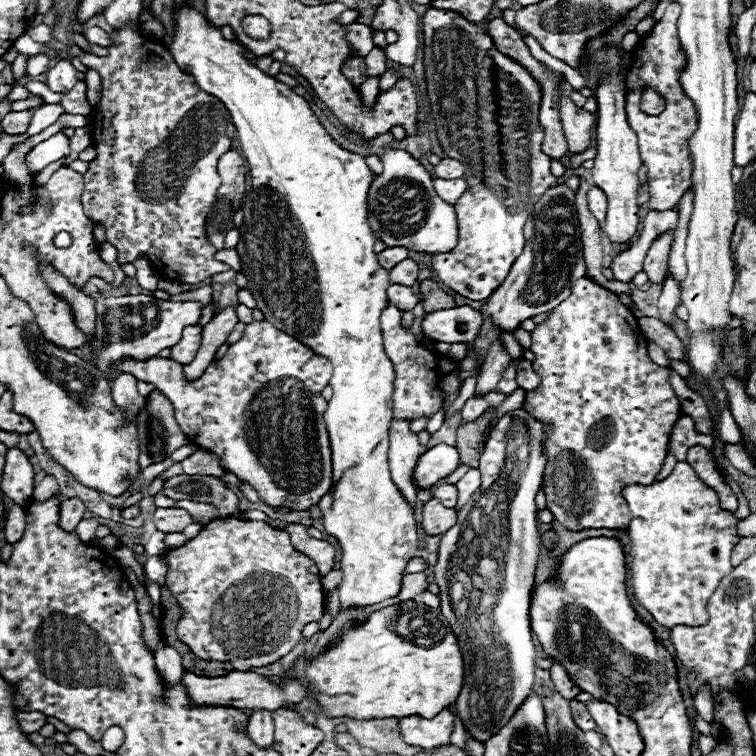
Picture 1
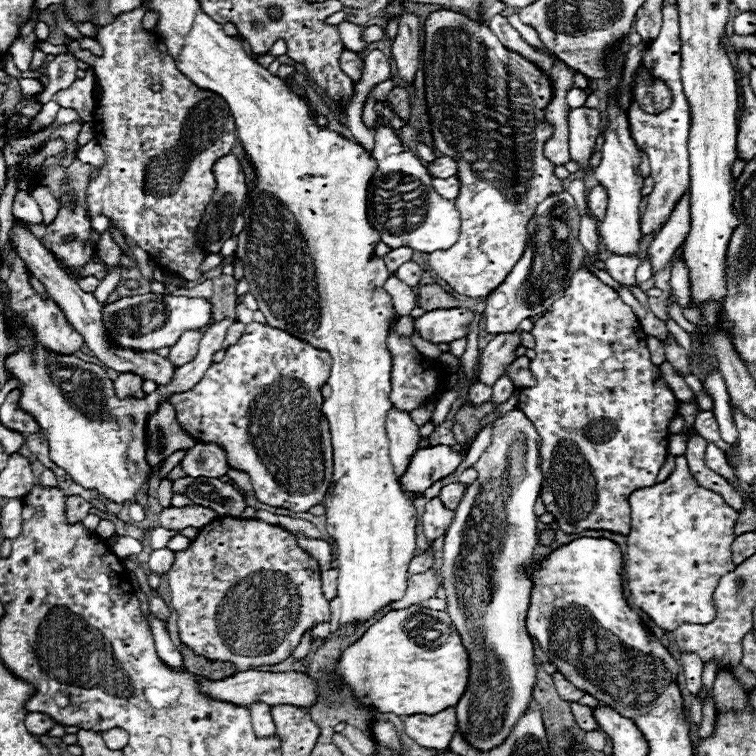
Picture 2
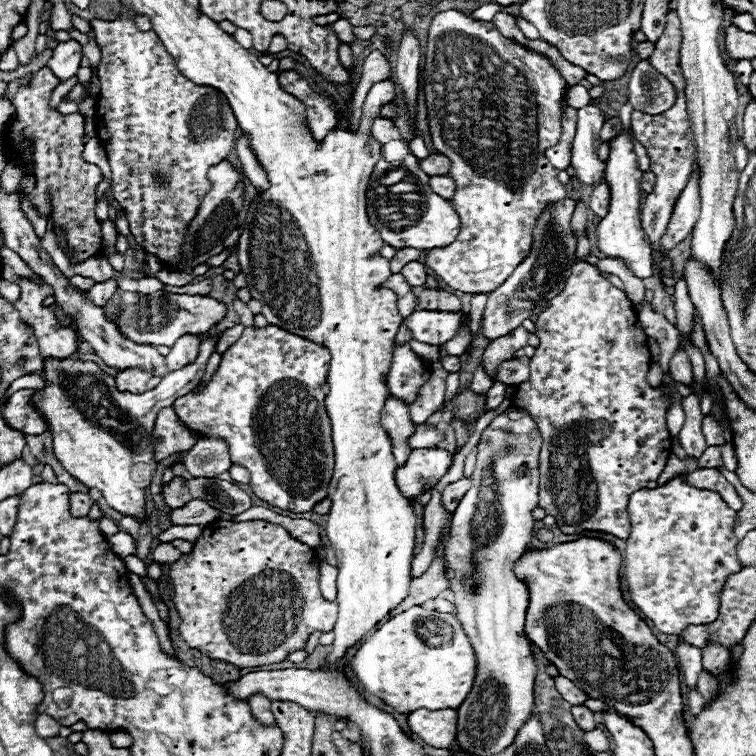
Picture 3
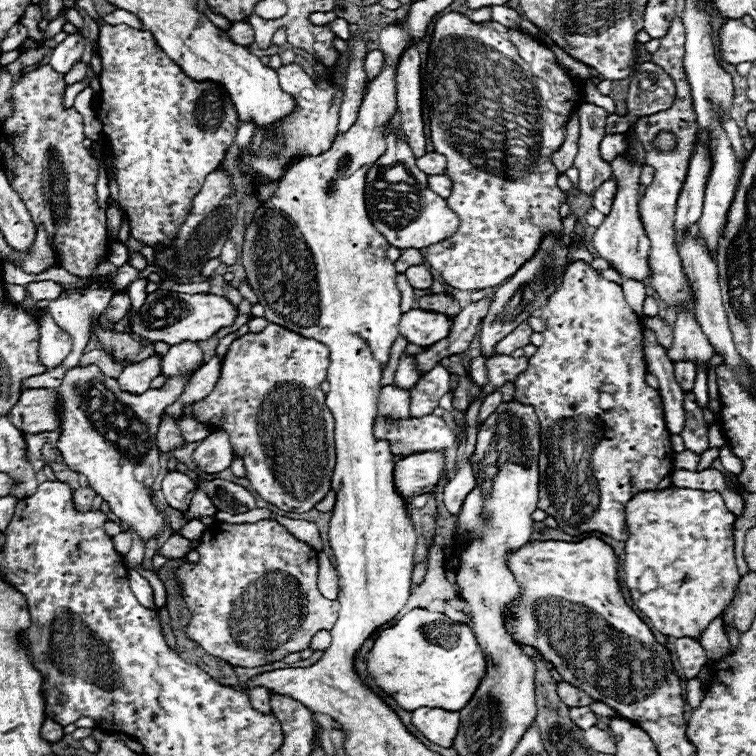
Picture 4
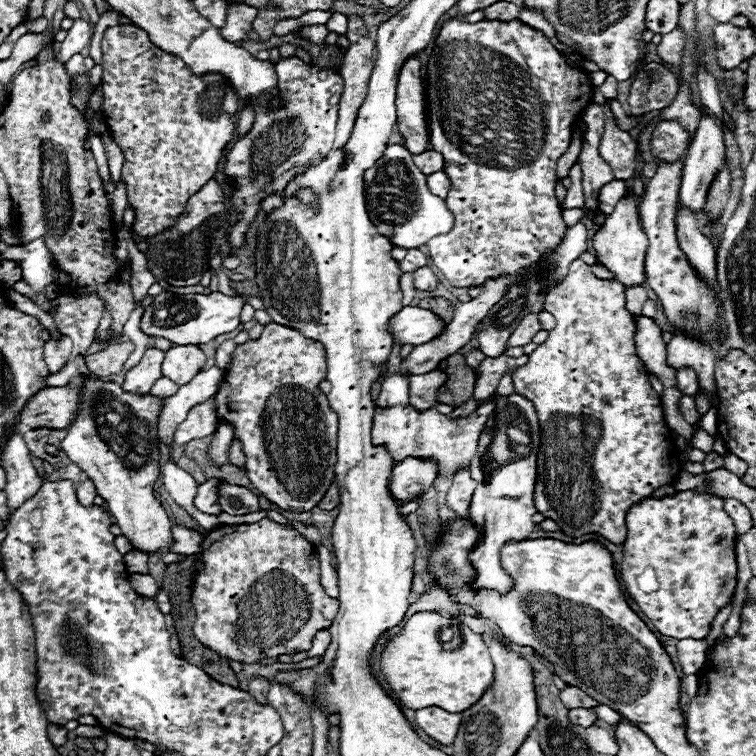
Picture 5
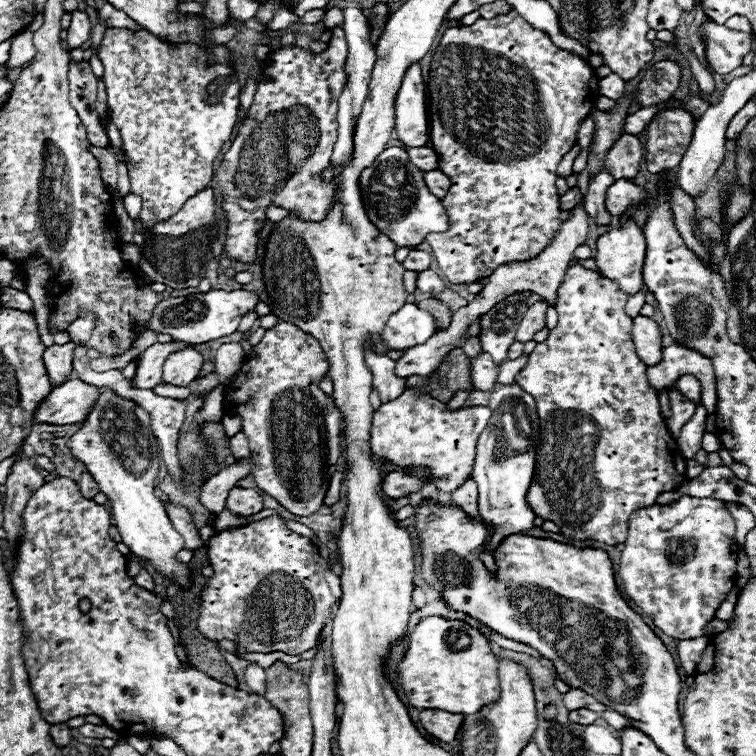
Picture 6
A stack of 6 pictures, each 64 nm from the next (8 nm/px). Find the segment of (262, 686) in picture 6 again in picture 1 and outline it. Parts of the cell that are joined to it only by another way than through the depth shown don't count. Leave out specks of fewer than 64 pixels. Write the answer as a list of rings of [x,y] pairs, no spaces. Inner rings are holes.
[[[254,710],[246,728],[250,740],[258,748],[268,748],[274,742],[274,722],[268,710]]]

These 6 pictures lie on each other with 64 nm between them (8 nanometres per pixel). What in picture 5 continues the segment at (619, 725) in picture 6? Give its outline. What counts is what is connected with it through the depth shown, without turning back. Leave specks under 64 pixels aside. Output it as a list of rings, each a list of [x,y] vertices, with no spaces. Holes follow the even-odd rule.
[[[598,704],[598,706],[594,708],[594,712],[598,714],[598,718],[600,718],[600,720],[604,720],[604,722],[610,722],[610,724],[618,724],[618,722],[622,720],[622,716],[620,716],[616,710],[608,708],[606,704]]]

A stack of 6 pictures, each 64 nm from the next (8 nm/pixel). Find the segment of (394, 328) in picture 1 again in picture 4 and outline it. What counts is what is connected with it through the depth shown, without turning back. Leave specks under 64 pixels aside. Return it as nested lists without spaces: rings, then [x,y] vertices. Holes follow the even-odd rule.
[[[402,354],[400,360],[398,360],[398,368],[396,368],[396,374],[394,374],[394,386],[396,388],[402,388],[402,390],[412,390],[416,386],[416,382],[420,380],[420,372],[416,368],[416,362],[414,362],[414,356],[408,356],[408,354]]]

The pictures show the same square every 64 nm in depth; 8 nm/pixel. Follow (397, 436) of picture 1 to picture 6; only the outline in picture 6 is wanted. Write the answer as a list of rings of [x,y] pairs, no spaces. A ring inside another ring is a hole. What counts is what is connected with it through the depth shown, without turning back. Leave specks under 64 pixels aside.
[[[368,346],[366,364],[374,376],[372,386],[378,390],[382,404],[396,400],[406,392],[406,378],[394,374],[394,360],[390,360],[386,354],[374,354]]]

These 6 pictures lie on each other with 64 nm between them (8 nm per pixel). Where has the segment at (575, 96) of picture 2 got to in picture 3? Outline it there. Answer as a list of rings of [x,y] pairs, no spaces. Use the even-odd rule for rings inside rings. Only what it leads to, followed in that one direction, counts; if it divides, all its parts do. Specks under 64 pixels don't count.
[[[576,84],[576,86],[572,86],[572,88],[566,90],[566,102],[568,102],[568,106],[572,106],[572,108],[578,110],[582,106],[588,106],[592,102],[592,98],[590,98],[590,94],[588,94],[588,90],[584,86]]]

